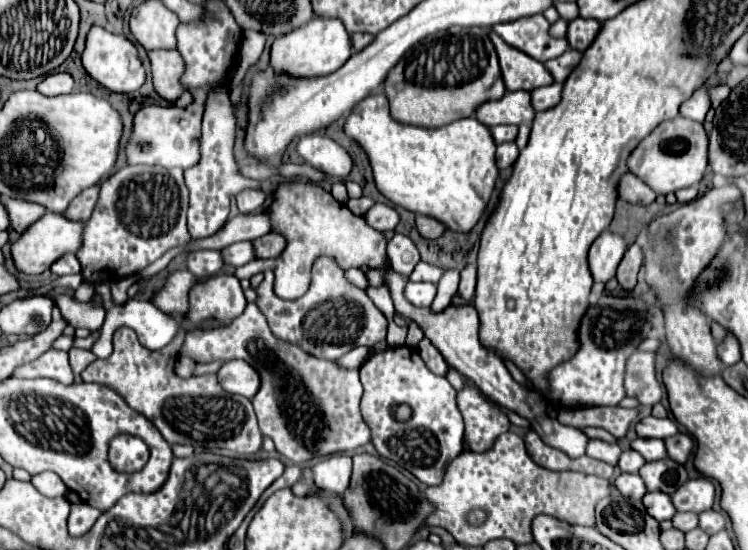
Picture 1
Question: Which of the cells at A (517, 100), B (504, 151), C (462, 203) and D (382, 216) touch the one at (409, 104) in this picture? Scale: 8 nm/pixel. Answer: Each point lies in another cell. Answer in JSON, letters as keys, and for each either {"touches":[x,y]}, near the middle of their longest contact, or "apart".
{"A":{"touches":[488,100]},"B":"apart","C":{"touches":[414,124]},"D":"apart"}

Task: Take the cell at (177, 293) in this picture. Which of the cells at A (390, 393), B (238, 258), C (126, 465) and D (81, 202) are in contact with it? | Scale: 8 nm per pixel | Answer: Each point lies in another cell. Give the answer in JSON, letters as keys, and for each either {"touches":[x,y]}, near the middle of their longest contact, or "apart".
{"A":"apart","B":"apart","C":"apart","D":"apart"}

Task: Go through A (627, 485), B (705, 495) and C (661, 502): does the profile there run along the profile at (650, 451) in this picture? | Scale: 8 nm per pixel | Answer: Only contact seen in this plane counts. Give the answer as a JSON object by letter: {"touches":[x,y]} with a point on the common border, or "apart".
{"A":"apart","B":"apart","C":"apart"}

